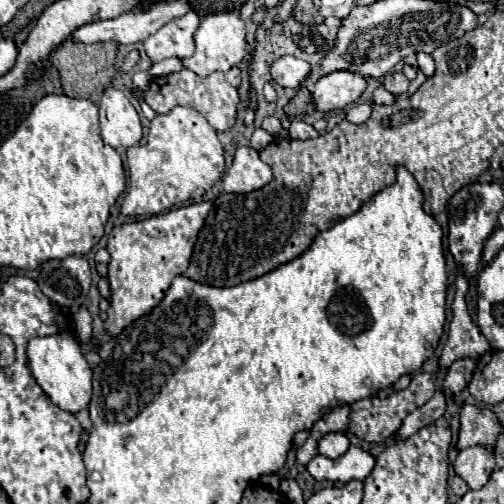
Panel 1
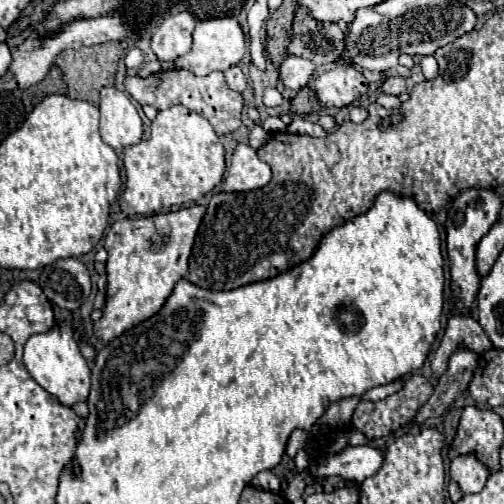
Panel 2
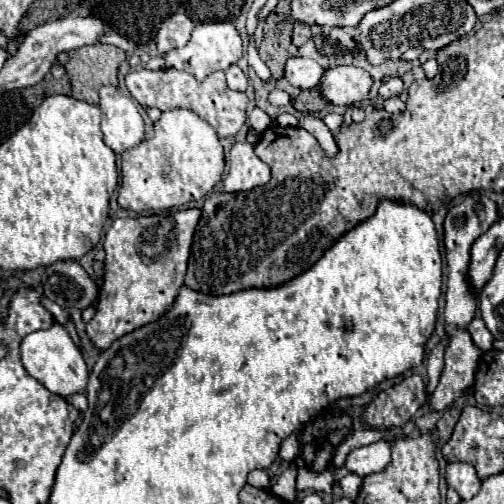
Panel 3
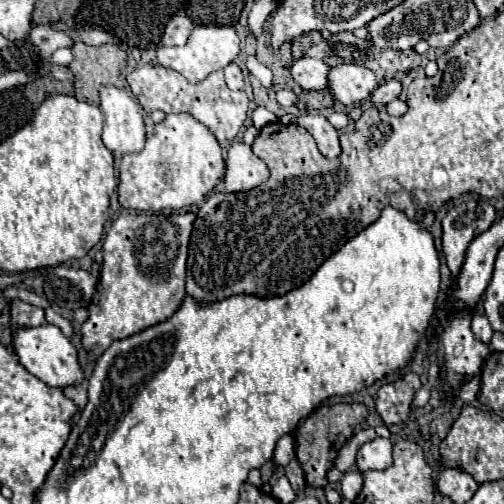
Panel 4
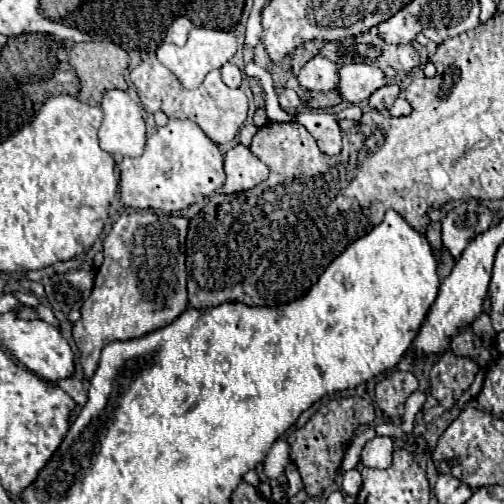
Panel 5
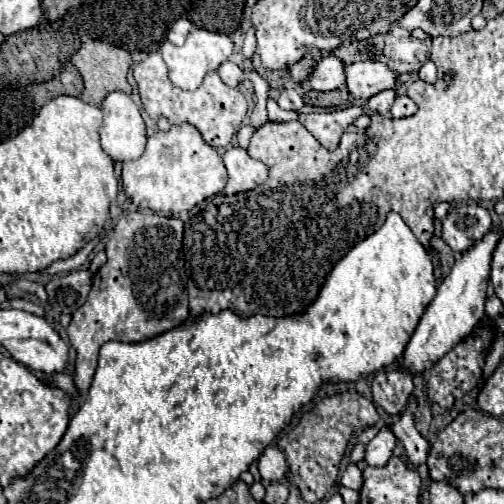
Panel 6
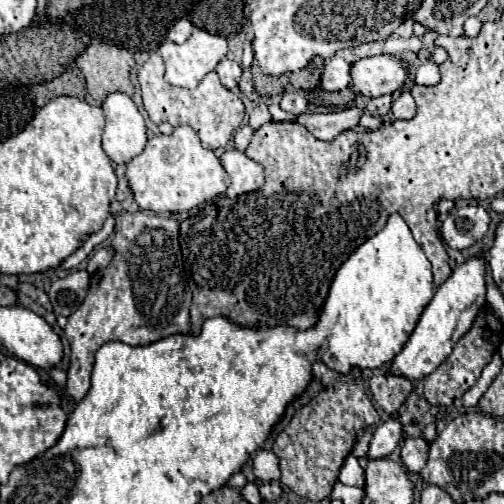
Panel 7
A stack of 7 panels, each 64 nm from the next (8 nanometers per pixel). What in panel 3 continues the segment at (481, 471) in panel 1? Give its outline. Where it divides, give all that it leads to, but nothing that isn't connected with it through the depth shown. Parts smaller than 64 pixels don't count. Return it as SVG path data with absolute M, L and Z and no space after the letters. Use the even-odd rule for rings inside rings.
M452 462L446 466L446 484L448 488L454 488L460 494L460 498L472 498L478 494L482 480L472 464Z

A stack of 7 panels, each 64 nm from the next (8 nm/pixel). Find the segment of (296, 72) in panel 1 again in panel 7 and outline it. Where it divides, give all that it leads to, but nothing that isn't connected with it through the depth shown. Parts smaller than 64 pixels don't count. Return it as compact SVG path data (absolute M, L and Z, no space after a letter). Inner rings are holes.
M334 54L330 60L324 62L318 88L332 92L332 90L344 90L348 88L348 84L350 84L350 64L342 56Z

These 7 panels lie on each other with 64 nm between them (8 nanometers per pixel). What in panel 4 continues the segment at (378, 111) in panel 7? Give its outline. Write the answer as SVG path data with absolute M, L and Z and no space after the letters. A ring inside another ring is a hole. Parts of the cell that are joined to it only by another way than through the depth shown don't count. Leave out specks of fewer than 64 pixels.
M390 80L390 82L384 82L380 84L374 92L372 92L372 102L376 104L388 104L392 102L394 98L398 98L402 92L402 84L398 80Z

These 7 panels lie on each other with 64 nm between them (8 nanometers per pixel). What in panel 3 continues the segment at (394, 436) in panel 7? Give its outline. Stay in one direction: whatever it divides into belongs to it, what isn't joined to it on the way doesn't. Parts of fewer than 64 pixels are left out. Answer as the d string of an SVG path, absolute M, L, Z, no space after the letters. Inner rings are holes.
M380 440L380 442L374 442L370 446L362 446L362 448L352 450L346 456L344 468L348 472L364 478L368 474L384 470L388 460L390 460L390 444L386 440Z

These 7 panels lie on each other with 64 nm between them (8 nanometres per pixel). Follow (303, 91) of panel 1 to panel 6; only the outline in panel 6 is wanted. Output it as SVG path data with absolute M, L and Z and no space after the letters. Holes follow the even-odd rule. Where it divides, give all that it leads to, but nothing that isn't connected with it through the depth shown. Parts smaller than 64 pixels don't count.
M346 88L332 90L332 92L314 92L308 90L304 94L304 102L308 106L324 106L324 108L338 108L350 99Z

